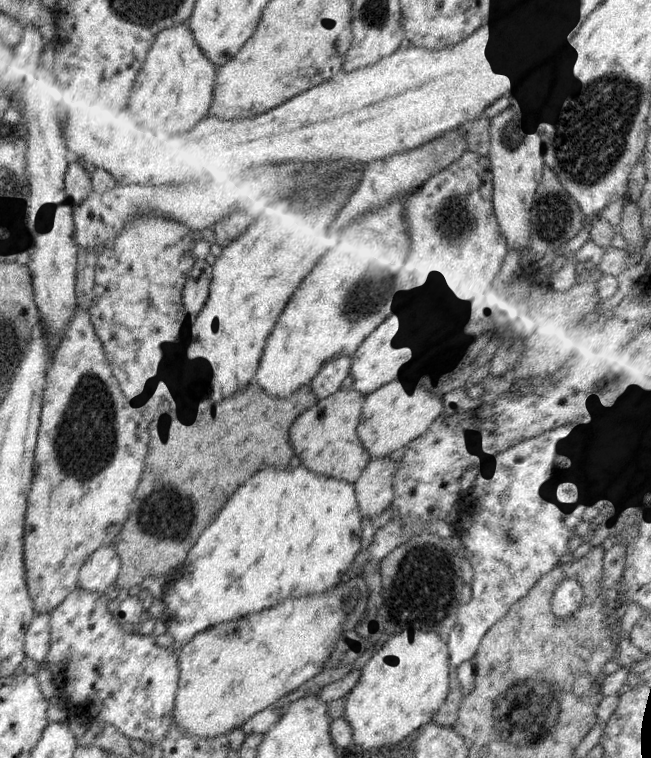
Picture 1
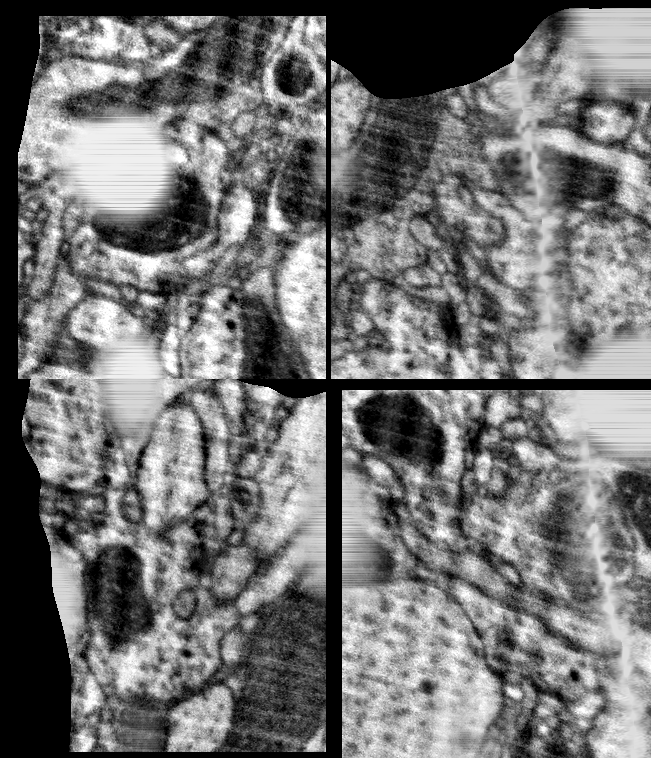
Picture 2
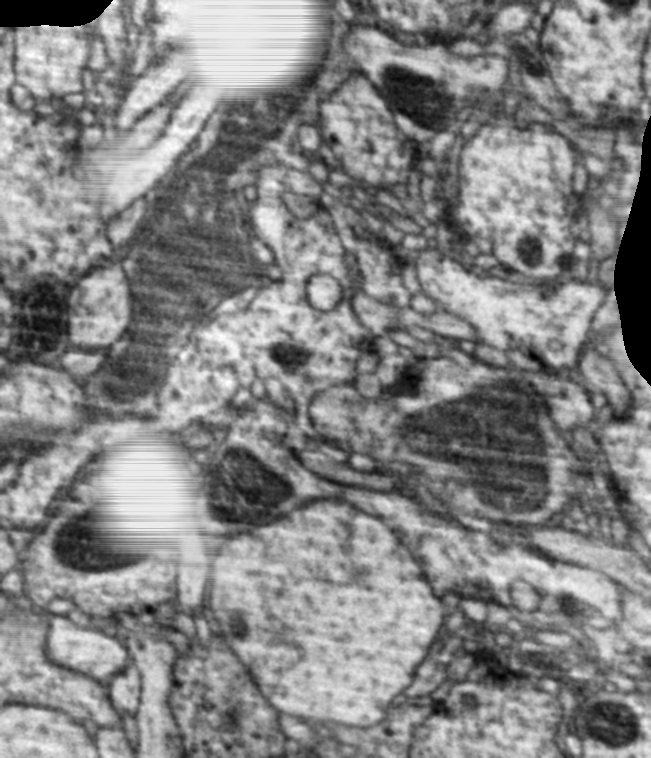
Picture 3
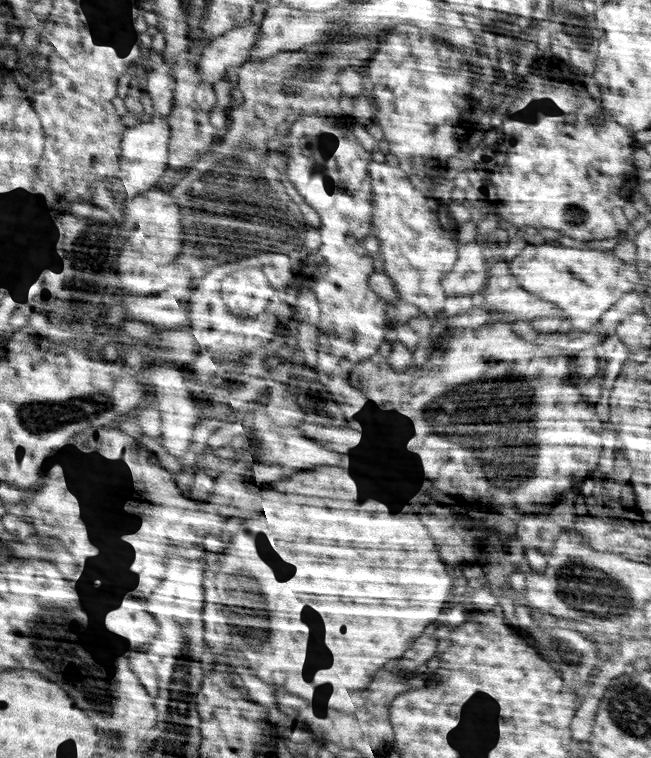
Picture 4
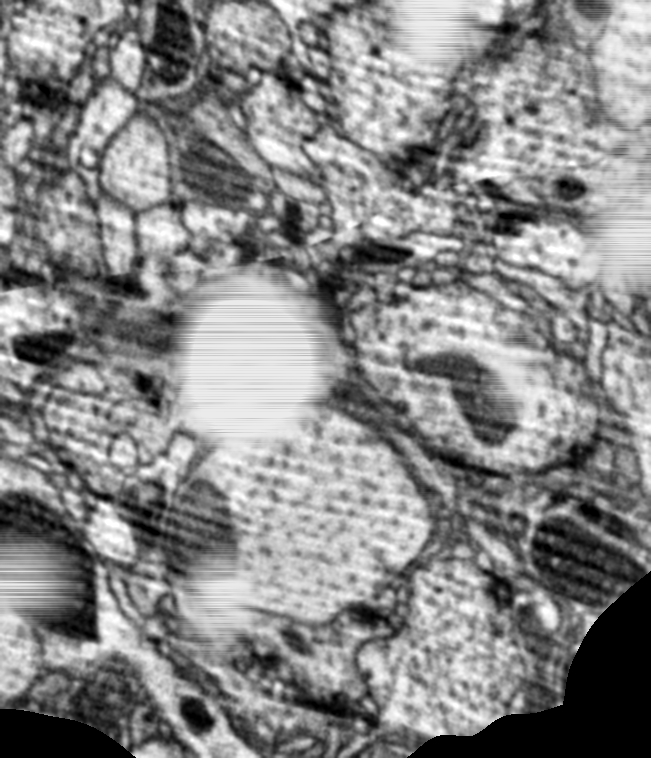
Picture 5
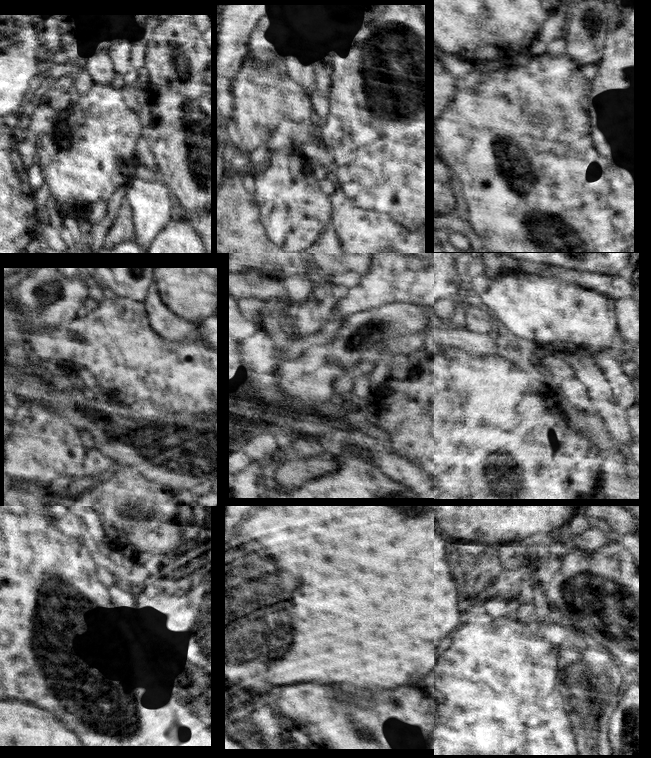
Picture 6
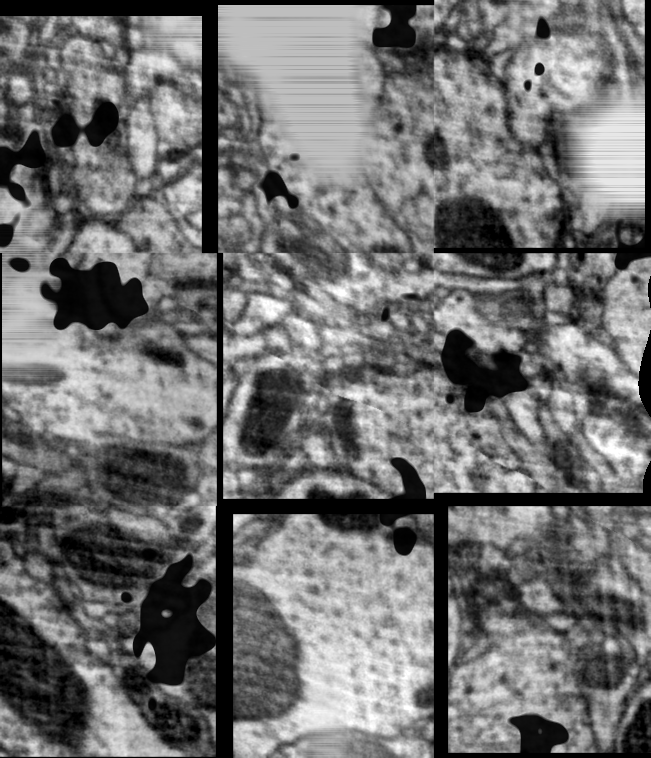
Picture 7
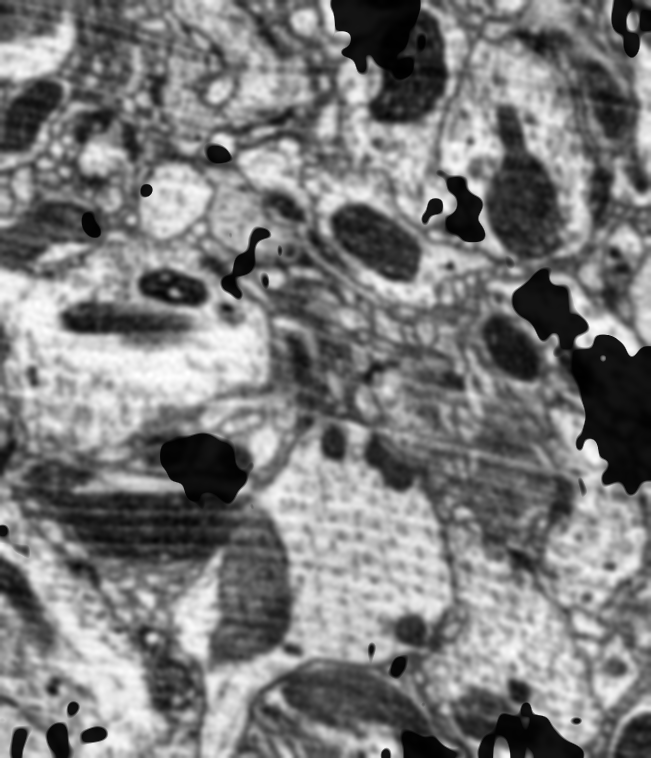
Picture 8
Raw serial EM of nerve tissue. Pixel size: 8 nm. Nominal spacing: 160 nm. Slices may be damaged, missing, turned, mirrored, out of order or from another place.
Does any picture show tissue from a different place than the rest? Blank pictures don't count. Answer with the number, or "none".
1

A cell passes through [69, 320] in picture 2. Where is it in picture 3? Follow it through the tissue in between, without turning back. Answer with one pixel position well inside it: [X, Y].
[83, 649]

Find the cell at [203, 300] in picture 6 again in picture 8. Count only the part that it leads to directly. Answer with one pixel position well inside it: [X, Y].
[174, 199]

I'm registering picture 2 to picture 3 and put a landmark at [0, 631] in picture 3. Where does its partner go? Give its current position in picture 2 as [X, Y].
[45, 292]

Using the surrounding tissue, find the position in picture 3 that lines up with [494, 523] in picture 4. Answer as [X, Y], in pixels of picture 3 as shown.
[484, 543]

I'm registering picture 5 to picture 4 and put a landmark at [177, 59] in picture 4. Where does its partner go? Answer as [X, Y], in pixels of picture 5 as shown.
[154, 5]

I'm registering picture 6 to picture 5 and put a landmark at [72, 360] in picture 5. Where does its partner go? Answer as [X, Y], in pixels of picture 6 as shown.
[116, 474]

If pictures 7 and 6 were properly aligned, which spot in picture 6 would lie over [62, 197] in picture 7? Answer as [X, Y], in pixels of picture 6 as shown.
[151, 170]

